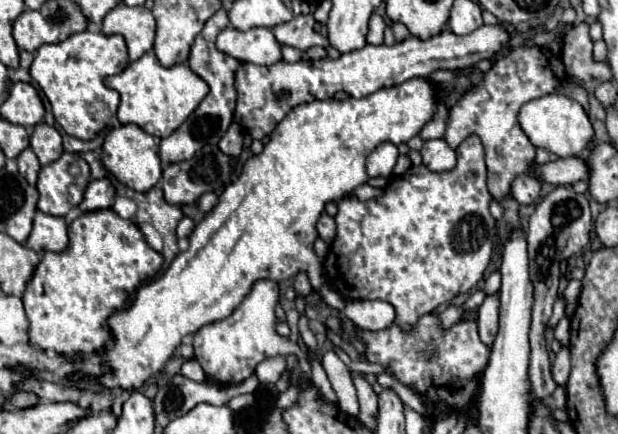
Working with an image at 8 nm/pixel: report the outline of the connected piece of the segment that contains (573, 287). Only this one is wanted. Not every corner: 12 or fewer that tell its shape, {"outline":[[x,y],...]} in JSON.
{"outline":[[571,279],[563,297],[567,299],[567,317],[573,315],[581,281]]}

